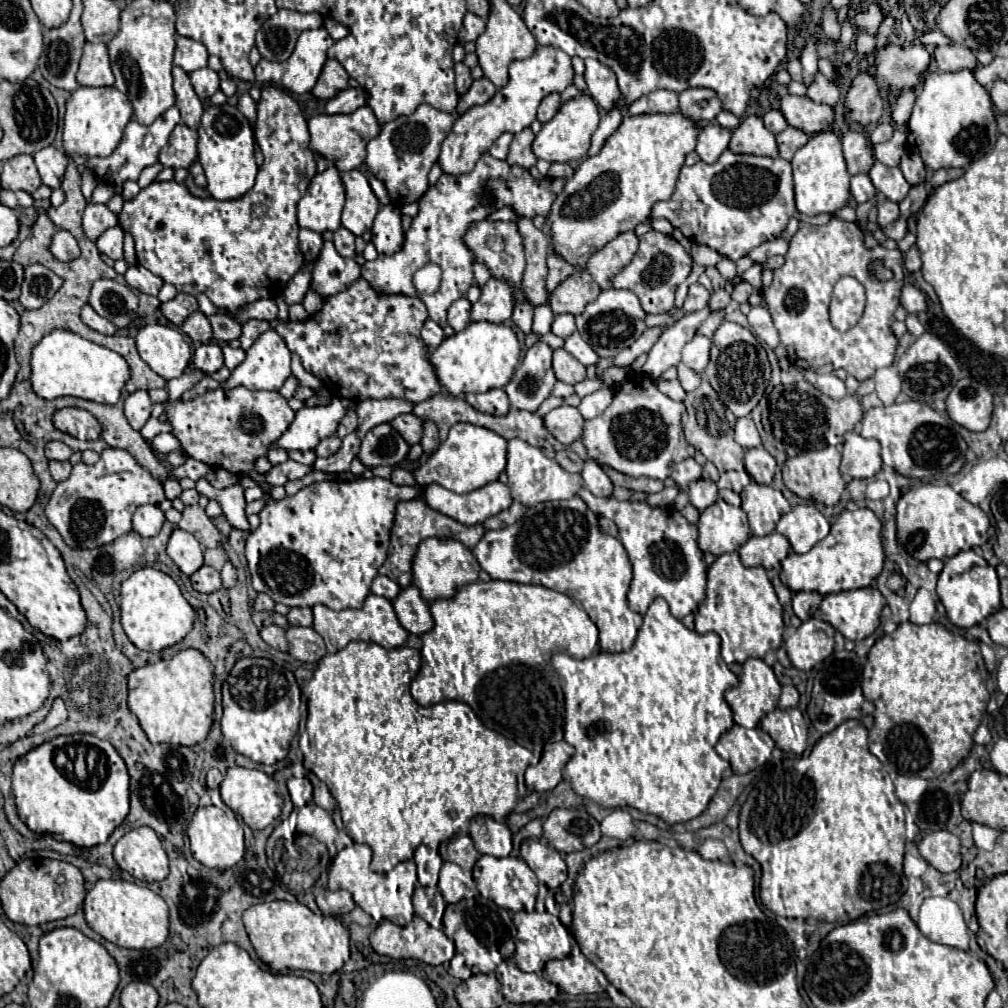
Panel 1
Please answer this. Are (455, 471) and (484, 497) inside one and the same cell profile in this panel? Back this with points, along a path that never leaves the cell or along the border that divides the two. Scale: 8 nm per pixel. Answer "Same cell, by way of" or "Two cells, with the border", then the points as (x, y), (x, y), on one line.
Two cells, with the border (424, 489), (429, 484), (437, 483), (451, 489), (453, 492), (466, 494), (499, 479)

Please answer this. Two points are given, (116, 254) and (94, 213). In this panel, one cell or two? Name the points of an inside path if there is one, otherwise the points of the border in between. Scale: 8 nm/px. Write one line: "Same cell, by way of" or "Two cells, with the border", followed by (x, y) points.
Two cells, with the border (96, 242), (99, 239), (99, 236), (101, 236), (101, 234), (105, 232), (105, 230), (108, 230), (109, 228), (118, 225)

